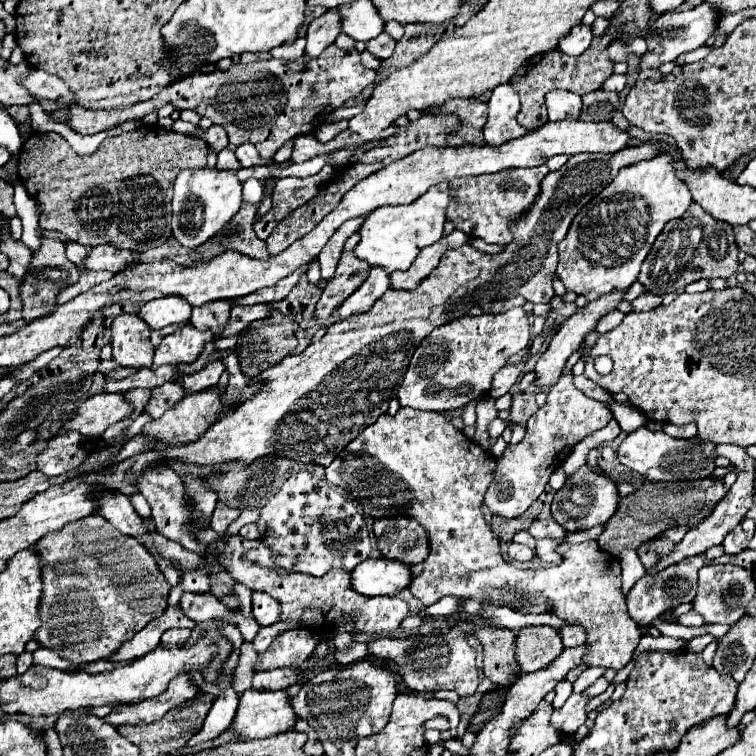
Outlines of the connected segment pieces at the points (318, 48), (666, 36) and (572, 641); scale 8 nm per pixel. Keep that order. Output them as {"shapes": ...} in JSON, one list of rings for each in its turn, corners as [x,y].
{"shapes":[[[[335,8],[327,10],[323,16],[315,18],[309,28],[307,28],[307,46],[305,46],[305,54],[307,56],[319,56],[329,44],[335,42],[337,34],[341,32],[339,28],[339,14]]],[[[709,4],[695,6],[693,10],[687,10],[687,12],[667,12],[663,16],[659,16],[657,20],[653,20],[649,24],[649,28],[647,28],[645,36],[643,36],[647,40],[649,50],[643,56],[639,56],[639,70],[637,72],[649,70],[649,68],[657,70],[663,62],[671,62],[679,54],[703,46],[705,40],[715,30],[715,20],[717,20],[717,12]]],[[[573,624],[559,628],[559,634],[561,634],[561,640],[563,640],[563,646],[579,646],[587,640],[585,630],[581,626],[573,626]]]]}

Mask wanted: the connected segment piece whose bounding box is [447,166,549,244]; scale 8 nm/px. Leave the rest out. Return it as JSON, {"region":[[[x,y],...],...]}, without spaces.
{"region":[[[547,166],[539,168],[511,168],[495,174],[495,180],[483,182],[483,178],[469,180],[469,184],[451,186],[451,206],[447,208],[447,218],[455,228],[463,230],[467,236],[477,236],[489,244],[511,242],[509,220],[523,214],[539,192],[539,182],[549,172]]]}

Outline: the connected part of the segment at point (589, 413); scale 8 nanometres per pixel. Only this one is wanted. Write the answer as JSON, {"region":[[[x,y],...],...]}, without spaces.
{"region":[[[573,372],[563,374],[557,384],[551,386],[545,406],[529,418],[527,436],[519,444],[509,444],[503,456],[497,458],[493,482],[487,488],[483,500],[487,510],[503,518],[521,516],[545,490],[549,476],[561,466],[561,462],[567,458],[567,452],[571,452],[571,448],[585,436],[601,430],[611,418],[613,414],[605,404],[587,398],[573,386]]]}

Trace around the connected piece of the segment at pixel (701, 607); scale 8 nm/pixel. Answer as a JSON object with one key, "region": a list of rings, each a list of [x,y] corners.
{"region":[[[713,564],[703,566],[699,570],[699,582],[697,582],[697,596],[691,602],[691,610],[701,614],[705,622],[719,622],[719,624],[735,624],[743,614],[745,606],[755,594],[755,582],[753,574],[741,566],[733,564]]]}

